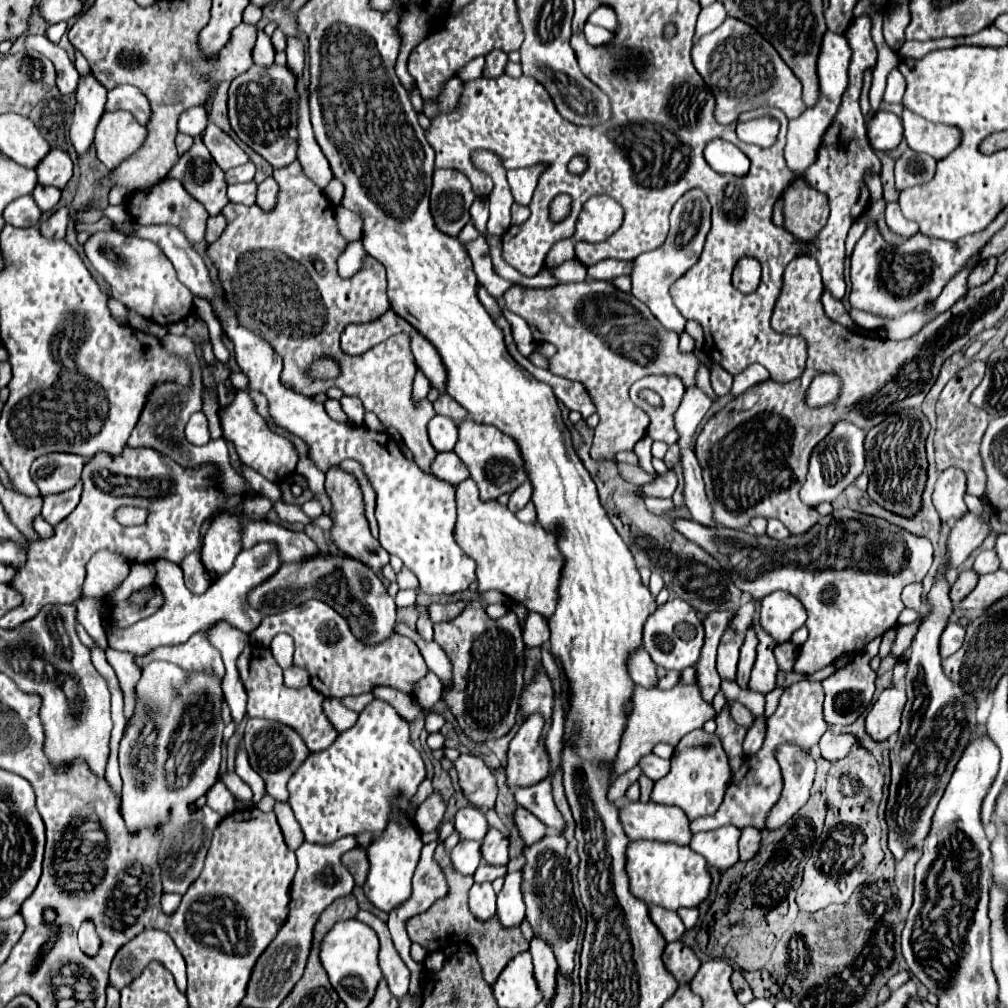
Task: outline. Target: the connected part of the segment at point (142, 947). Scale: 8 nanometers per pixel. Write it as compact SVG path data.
M146 930L146 932L140 932L136 938L132 938L124 948L120 948L118 952L118 958L114 960L112 968L110 968L110 984L116 986L116 988L124 988L128 982L132 982L144 968L148 962L152 960L158 960L162 962L170 972L172 976L176 978L176 986L184 992L186 990L186 962L180 954L180 950L176 948L174 940L164 932L164 930Z

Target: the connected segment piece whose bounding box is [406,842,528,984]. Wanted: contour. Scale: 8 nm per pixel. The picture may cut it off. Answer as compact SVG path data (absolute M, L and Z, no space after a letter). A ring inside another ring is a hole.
M438 842L434 858L442 866L450 890L448 890L448 894L444 898L436 900L426 912L422 912L418 916L412 916L406 922L406 932L408 932L408 936L410 936L412 942L418 942L428 952L444 950L444 948L452 946L452 942L454 944L470 944L474 948L474 952L478 952L478 962L482 966L484 980L488 984L494 984L496 978L500 976L500 972L506 968L506 964L516 954L528 950L528 940L522 936L520 926L518 928L500 928L500 922L496 920L496 914L492 916L492 920L486 920L486 922L476 920L472 916L470 908L468 908L468 890L474 884L472 876L460 876L460 872L456 872L456 868L452 868L452 860L450 860L448 850L444 848L442 842Z

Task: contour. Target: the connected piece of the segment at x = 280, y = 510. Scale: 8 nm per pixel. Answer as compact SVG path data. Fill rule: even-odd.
M283 500L273 503L273 508L277 512L281 520L289 523L302 523L307 526L312 523L312 519L308 517L301 509L301 506L296 504L288 504Z

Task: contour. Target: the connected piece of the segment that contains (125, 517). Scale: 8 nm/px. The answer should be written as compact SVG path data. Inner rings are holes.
M124 506L116 512L116 518L120 524L124 526L136 526L136 524L142 524L146 520L148 512L144 508L134 508L134 506Z

